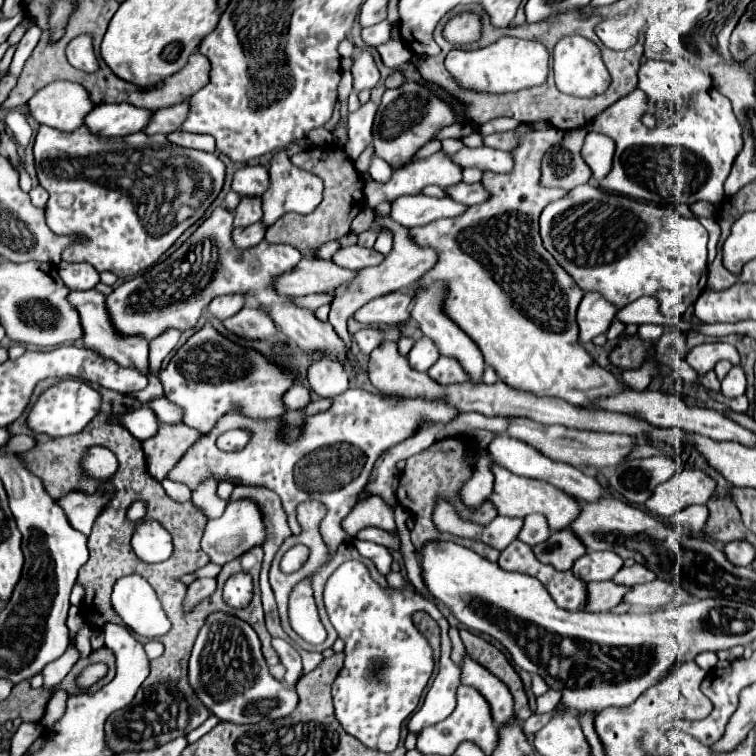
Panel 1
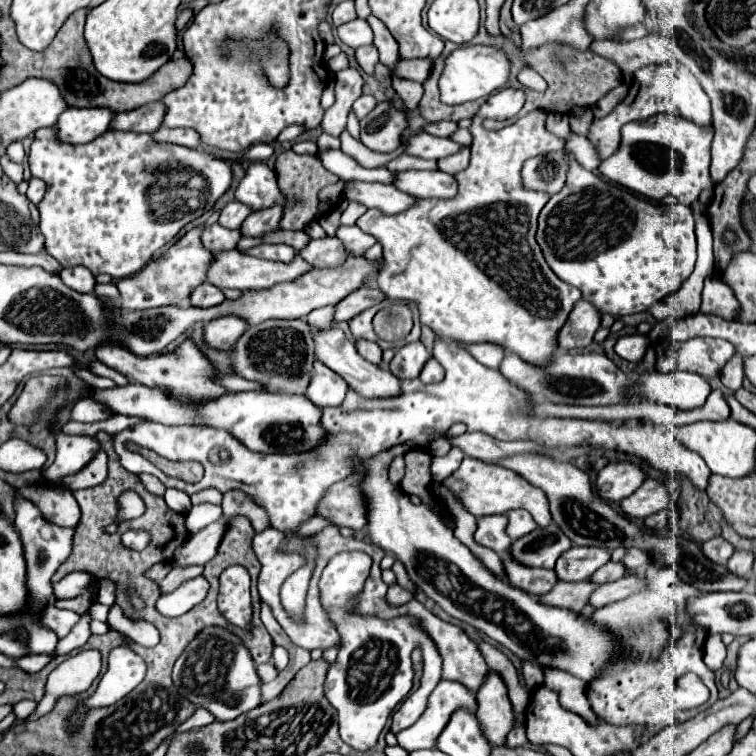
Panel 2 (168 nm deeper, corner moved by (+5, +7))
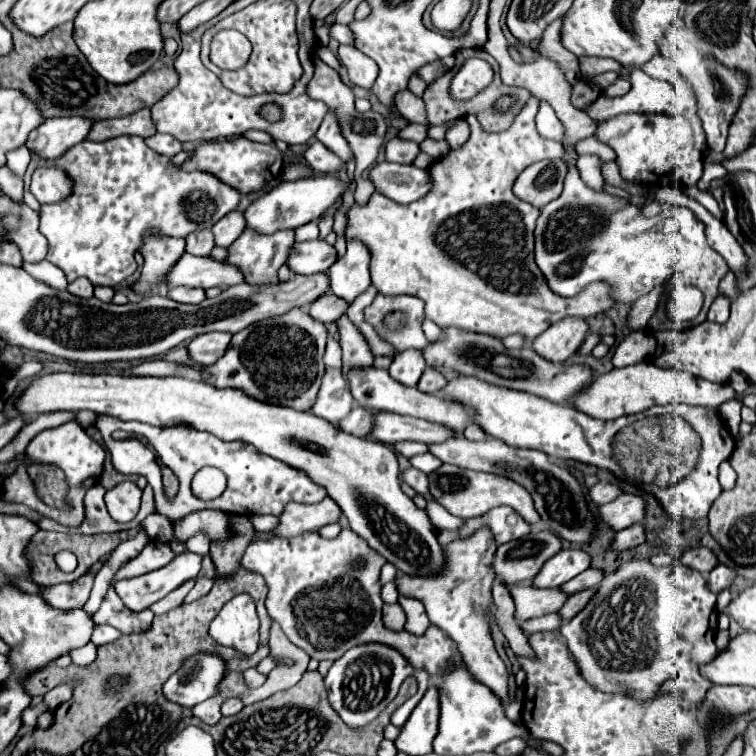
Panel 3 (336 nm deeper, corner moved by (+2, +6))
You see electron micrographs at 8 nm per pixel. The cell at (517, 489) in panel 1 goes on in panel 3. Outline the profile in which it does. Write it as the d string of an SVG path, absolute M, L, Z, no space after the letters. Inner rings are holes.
M440 465L436 471L432 471L428 475L428 489L430 489L430 495L436 503L440 503L448 513L452 513L460 519L484 515L486 511L500 507L500 505L512 507L526 523L536 523L540 519L540 515L534 509L530 493L522 485L518 485L516 481L504 479L502 475L468 471L468 469L460 469L456 465Z

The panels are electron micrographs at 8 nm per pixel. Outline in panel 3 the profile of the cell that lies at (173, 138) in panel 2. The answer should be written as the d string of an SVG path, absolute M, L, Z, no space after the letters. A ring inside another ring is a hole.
M154 133L152 137L146 137L144 143L146 143L152 151L156 151L156 153L160 153L160 155L168 155L168 157L172 157L172 155L176 155L176 153L182 151L182 143L176 141L172 135Z

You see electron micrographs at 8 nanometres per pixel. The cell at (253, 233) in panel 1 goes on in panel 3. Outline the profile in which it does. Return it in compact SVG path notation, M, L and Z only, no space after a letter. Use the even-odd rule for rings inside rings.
M202 229L202 231L196 231L192 235L186 237L186 253L190 255L210 255L214 247L214 237L212 237L212 231L210 229Z

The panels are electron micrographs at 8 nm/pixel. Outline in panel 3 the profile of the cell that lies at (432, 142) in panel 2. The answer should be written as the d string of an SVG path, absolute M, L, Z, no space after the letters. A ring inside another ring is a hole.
M398 137L386 141L386 145L384 145L386 161L392 161L392 163L410 165L418 153L420 153L418 143L414 143L414 141L402 141Z

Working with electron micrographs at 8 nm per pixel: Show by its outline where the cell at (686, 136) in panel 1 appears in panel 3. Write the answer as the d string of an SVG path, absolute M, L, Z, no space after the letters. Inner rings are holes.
M624 113L616 115L612 119L606 119L598 123L594 137L612 147L616 151L616 163L620 169L620 175L626 181L642 183L642 185L680 185L690 187L702 177L702 153L694 149L692 145L692 129L686 119L672 119L668 115L640 115L640 113Z

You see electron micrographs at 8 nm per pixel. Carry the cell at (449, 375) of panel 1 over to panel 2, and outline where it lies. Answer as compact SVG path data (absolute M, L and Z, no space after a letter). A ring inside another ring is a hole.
M429 358L427 364L423 366L421 374L419 374L419 378L421 378L425 384L429 384L429 382L439 382L443 376L445 376L445 370L443 370L443 366L441 366L435 358Z

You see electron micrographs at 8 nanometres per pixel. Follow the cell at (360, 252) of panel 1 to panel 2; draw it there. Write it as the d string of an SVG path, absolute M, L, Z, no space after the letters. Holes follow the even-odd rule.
M321 238L321 240L311 240L301 252L299 256L303 260L307 260L313 268L331 268L331 266L339 266L341 262L345 262L345 258L349 258L349 254L345 254L345 248L341 246L339 238Z

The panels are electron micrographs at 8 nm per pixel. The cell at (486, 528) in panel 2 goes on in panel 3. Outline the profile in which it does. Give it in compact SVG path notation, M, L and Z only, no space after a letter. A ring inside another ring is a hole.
M488 529L476 531L466 541L452 541L444 547L444 571L440 575L432 575L432 579L424 575L396 575L394 583L398 593L404 597L414 597L422 601L428 619L432 625L442 629L454 643L468 665L470 673L486 683L502 701L506 701L508 693L508 671L502 659L494 649L494 641L490 637L490 617L492 617L492 583L496 579L492 571L492 559L496 553L496 541L492 539Z

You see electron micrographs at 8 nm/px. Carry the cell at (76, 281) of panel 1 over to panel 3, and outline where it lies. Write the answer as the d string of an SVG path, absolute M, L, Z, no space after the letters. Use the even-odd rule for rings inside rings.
M76 279L74 283L70 283L68 285L68 291L72 293L72 295L76 295L76 297L82 297L82 299L90 299L92 297L92 291L94 291L94 287L92 287L92 283L88 283L88 279Z

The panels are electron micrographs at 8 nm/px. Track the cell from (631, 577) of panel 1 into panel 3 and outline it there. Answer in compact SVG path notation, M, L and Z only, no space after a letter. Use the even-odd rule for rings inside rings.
M588 569L580 575L576 575L576 579L570 579L568 583L564 583L564 587L560 587L560 591L564 591L566 595L572 595L572 593L578 593L578 591L584 591L584 589L594 589L604 577L604 571L600 569Z

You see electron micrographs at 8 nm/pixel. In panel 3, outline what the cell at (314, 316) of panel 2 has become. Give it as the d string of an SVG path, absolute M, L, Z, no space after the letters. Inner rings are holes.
M328 336L327 338L324 363L327 367L336 367L336 369L342 367L341 347L338 345L338 341L334 341L331 336Z

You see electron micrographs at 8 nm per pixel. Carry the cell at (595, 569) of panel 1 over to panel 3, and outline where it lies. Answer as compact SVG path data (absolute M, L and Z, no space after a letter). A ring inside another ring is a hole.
M562 549L542 565L538 575L532 579L532 587L538 589L560 587L562 583L570 581L588 567L590 567L590 557L584 551Z

